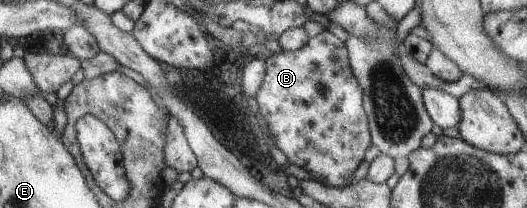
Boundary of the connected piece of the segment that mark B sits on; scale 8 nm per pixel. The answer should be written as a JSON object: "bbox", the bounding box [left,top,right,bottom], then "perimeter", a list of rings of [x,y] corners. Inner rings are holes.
{"bbox":[255,29,373,187],"perimeter":[[[326,29],[313,38],[309,38],[308,42],[298,50],[281,50],[278,53],[273,53],[268,59],[265,59],[265,65],[266,76],[264,77],[264,82],[262,83],[262,86],[260,86],[255,97],[256,102],[259,104],[259,114],[267,126],[268,138],[266,138],[266,140],[270,140],[270,142],[277,144],[278,148],[280,148],[280,150],[286,155],[286,158],[288,158],[289,163],[296,165],[298,168],[307,170],[311,174],[312,179],[316,179],[329,187],[345,187],[349,183],[352,183],[353,178],[355,177],[354,172],[356,172],[356,169],[364,160],[363,158],[364,154],[366,154],[366,148],[372,145],[373,142],[371,141],[371,134],[369,131],[369,120],[363,105],[363,90],[358,79],[352,72],[345,42],[338,39],[336,35]]]}

